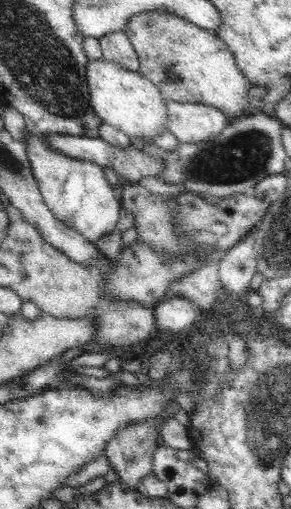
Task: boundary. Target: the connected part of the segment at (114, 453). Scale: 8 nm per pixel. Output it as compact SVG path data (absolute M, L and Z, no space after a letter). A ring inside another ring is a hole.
M149 421L123 425L104 450L110 466L119 473L118 484L137 492L137 486L153 474L153 458L157 445L157 426Z

